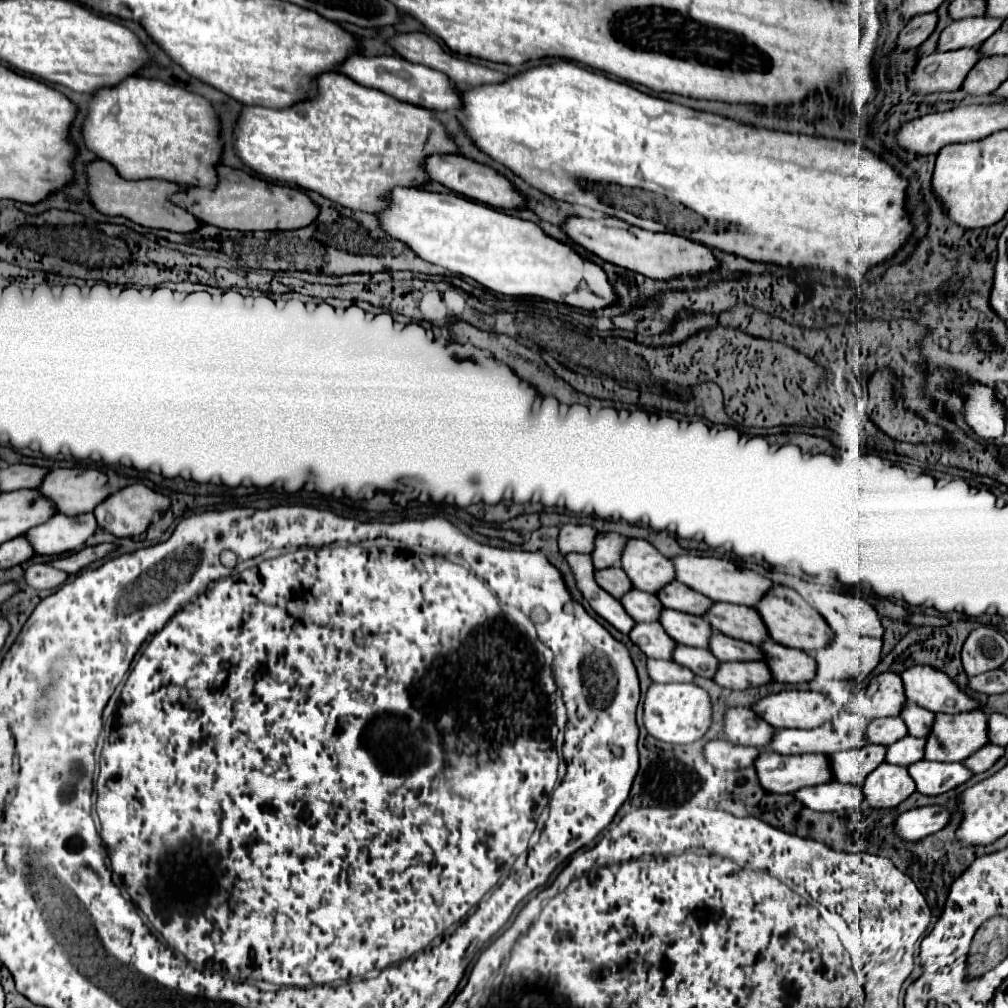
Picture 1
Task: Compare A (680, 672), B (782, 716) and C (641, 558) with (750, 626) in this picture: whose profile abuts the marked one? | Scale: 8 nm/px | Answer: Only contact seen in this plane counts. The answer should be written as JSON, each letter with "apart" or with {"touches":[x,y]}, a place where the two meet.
{"A":"apart","B":"apart","C":"apart"}

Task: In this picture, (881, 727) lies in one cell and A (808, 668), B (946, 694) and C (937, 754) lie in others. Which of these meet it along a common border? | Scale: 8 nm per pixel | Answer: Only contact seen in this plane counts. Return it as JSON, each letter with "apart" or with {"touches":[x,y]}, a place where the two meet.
{"A":"apart","B":"apart","C":"apart"}

